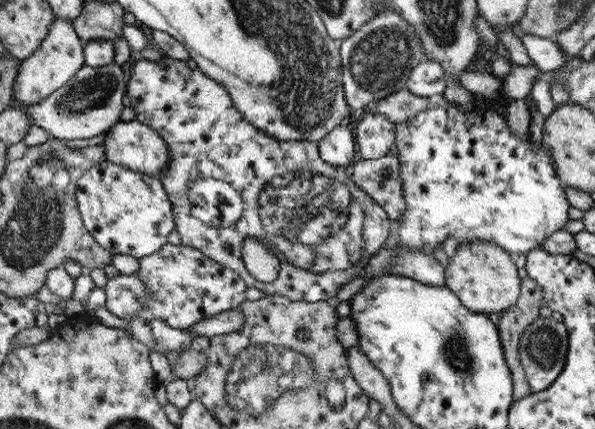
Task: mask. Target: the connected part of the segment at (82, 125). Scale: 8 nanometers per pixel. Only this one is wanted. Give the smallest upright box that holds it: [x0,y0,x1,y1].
[26,63,125,140]

